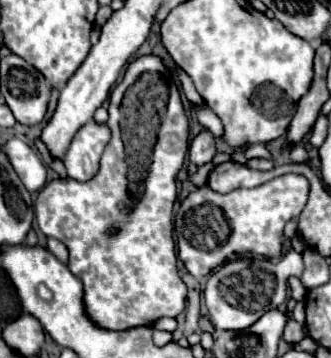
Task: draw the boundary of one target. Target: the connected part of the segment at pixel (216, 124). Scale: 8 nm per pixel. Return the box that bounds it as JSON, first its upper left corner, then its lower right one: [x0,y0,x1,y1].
[197,104,223,138]

